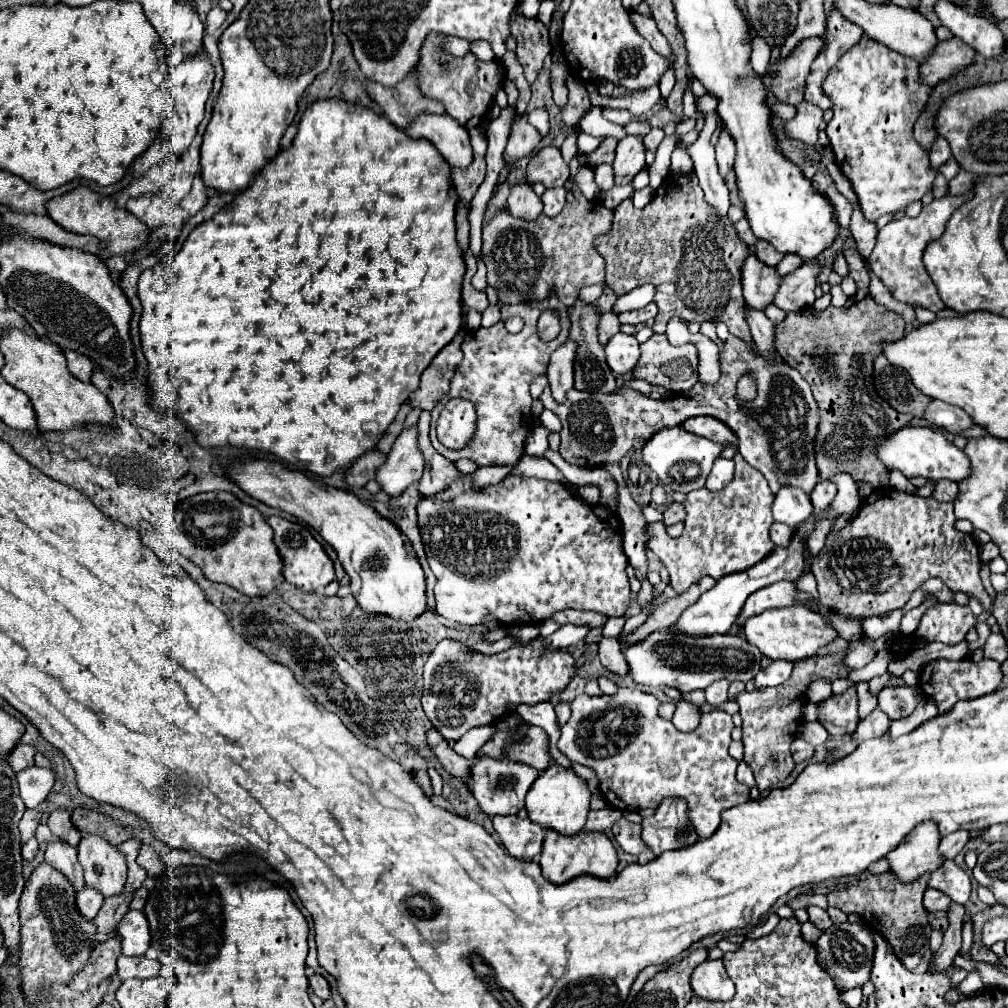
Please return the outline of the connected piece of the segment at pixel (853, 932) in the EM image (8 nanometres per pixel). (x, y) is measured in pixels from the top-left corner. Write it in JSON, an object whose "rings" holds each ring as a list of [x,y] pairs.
{"rings":[[[842,922],[834,924],[828,928],[818,940],[816,940],[816,950],[818,950],[818,960],[824,964],[828,974],[832,976],[834,984],[840,990],[850,990],[858,984],[866,984],[872,974],[872,964],[874,964],[874,932],[864,926],[862,922]]]}

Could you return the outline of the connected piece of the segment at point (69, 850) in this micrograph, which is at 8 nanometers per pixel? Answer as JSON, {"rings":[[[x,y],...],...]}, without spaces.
{"rings":[[[62,840],[50,842],[46,848],[46,860],[50,864],[56,864],[56,868],[64,872],[64,876],[74,880],[74,888],[76,892],[80,892],[80,888],[84,886],[84,870],[78,862],[78,850],[74,846]]]}

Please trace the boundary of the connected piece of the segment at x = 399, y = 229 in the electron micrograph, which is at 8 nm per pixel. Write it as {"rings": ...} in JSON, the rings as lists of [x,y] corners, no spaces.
{"rings":[[[340,98],[314,102],[304,112],[292,146],[278,152],[252,186],[210,220],[198,224],[172,262],[160,262],[142,272],[138,298],[142,302],[140,342],[148,360],[148,406],[156,412],[174,412],[202,448],[232,446],[270,454],[274,444],[276,458],[298,468],[308,464],[308,470],[318,476],[332,476],[338,468],[350,466],[360,454],[378,444],[400,406],[418,388],[420,374],[462,326],[460,288],[466,268],[456,242],[456,202],[458,194],[452,188],[450,164],[428,140],[408,138],[384,116],[364,106]]]}

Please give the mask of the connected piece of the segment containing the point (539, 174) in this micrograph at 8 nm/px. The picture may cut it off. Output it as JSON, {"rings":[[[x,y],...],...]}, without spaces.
{"rings":[[[546,146],[538,154],[530,158],[530,164],[526,168],[526,184],[544,184],[546,188],[564,186],[564,182],[570,178],[568,164],[560,156],[560,148]]]}

